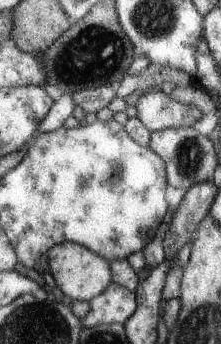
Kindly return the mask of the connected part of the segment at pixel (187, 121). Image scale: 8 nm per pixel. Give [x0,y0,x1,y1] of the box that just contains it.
[136,92,202,132]

